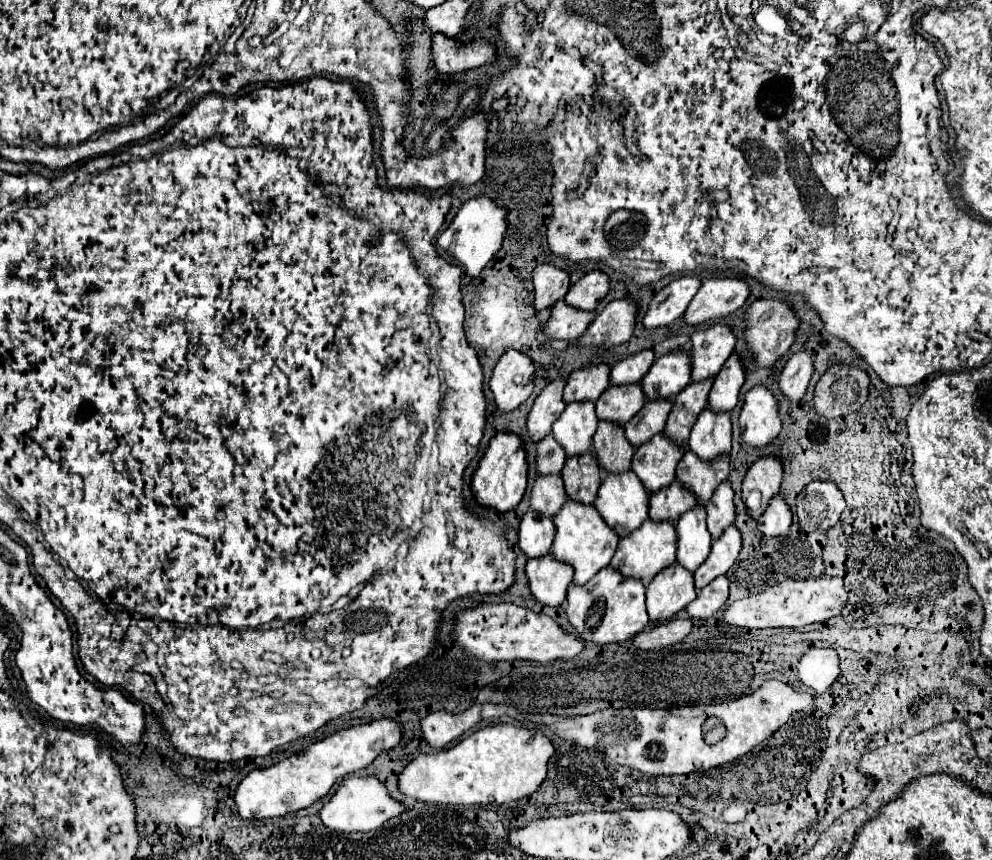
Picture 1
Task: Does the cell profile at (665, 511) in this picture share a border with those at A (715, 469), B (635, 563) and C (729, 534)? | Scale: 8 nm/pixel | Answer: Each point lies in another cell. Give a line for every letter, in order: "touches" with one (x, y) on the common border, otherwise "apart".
A: touches (688, 490)
B: touches (661, 521)
C: apart

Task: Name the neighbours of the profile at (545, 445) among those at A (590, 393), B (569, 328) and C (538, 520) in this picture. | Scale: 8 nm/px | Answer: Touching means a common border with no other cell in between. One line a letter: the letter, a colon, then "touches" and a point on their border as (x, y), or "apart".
A: apart
B: apart
C: apart

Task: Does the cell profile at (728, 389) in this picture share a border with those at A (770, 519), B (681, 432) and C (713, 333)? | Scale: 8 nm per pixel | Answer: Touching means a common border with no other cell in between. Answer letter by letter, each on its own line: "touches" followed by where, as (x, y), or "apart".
A: apart
B: touches (709, 391)
C: touches (722, 365)

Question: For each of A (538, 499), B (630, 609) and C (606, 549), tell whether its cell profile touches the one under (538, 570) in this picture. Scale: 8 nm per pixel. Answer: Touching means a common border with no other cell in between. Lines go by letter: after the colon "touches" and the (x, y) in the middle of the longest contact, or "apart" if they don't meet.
A: apart
B: touches (566, 594)
C: touches (564, 562)

